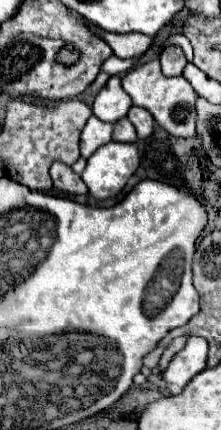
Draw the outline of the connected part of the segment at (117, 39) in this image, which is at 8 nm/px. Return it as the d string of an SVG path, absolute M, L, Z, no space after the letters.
M90 25L91 32L97 32L101 38L105 38L105 42L113 48L113 52L117 56L123 56L123 58L129 58L129 56L139 56L139 54L145 54L147 48L151 46L153 38L151 36L145 36L145 34L113 34L113 32L103 32L101 28Z

